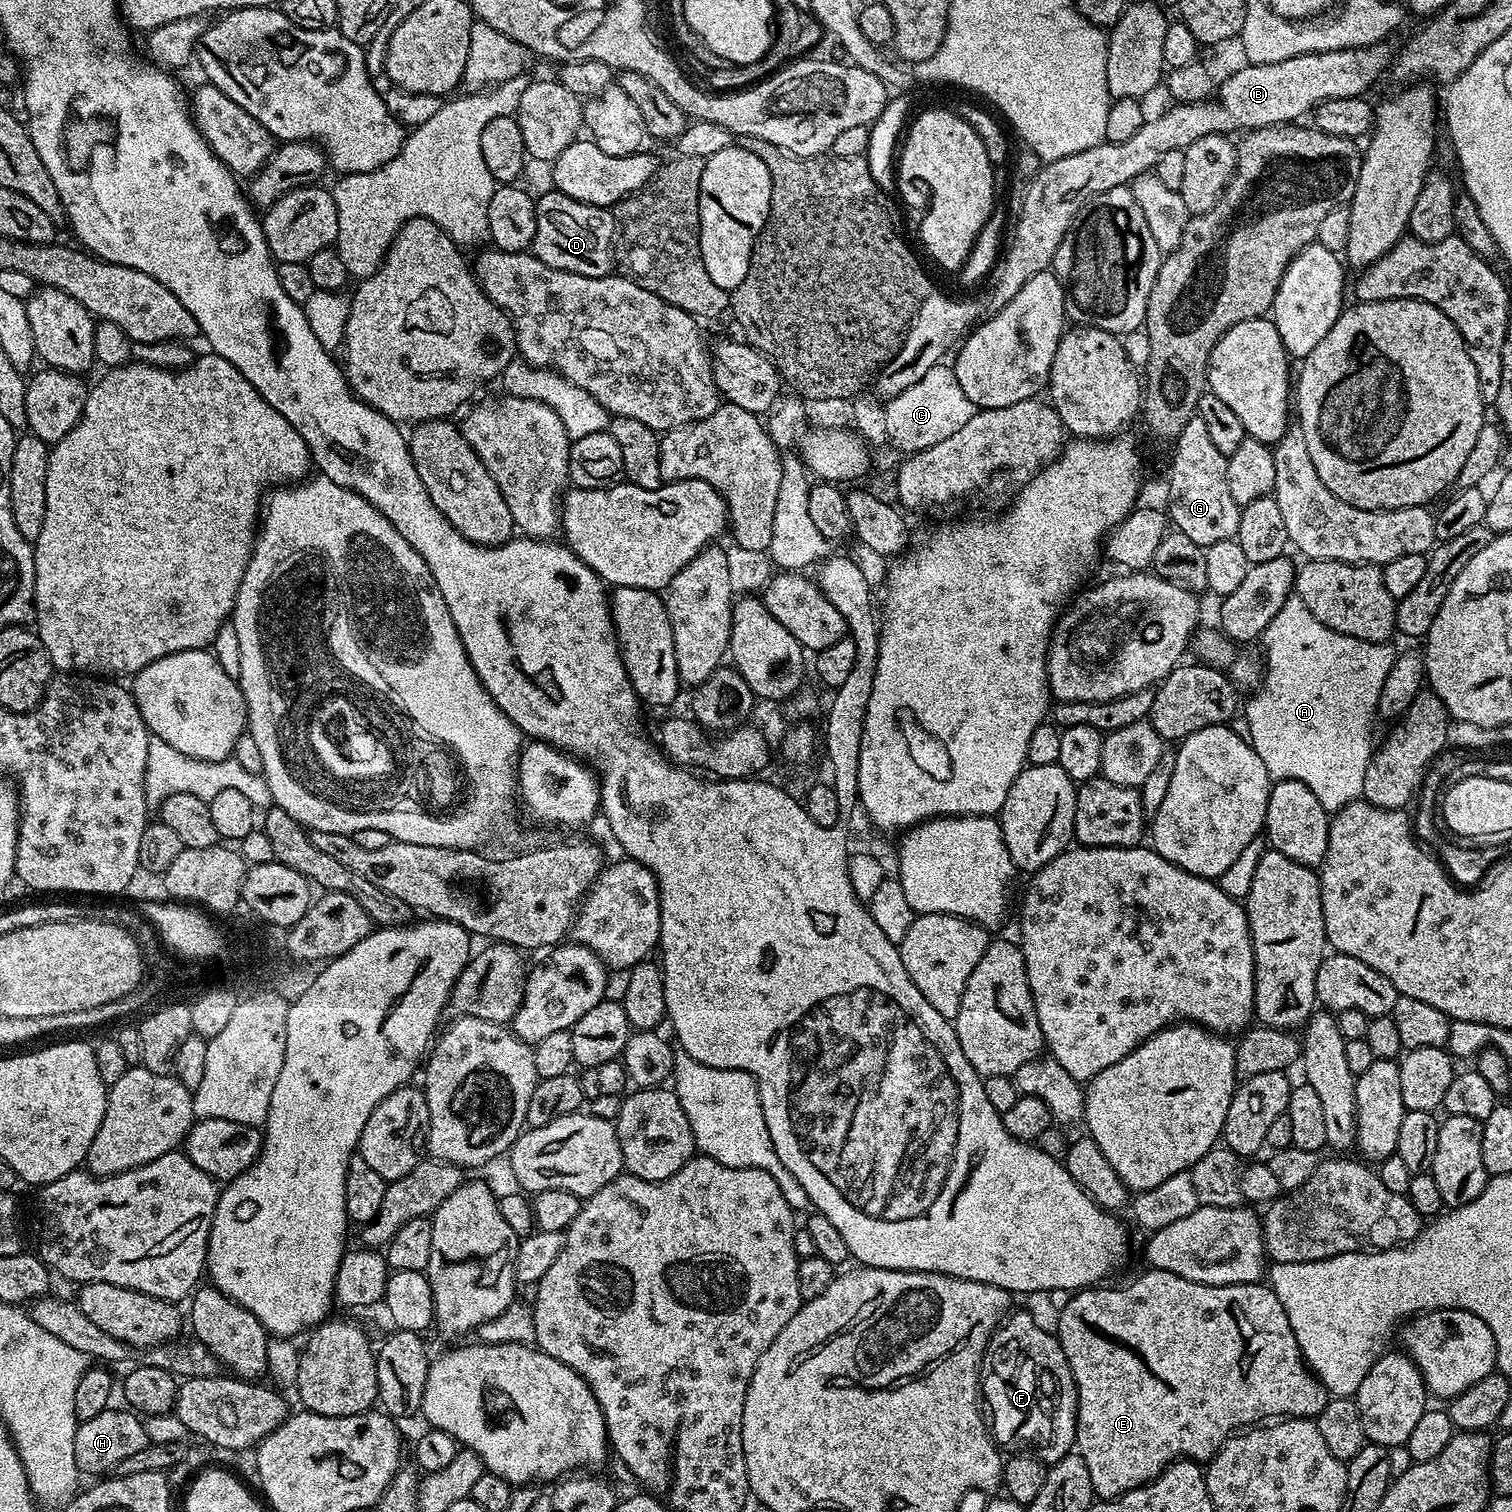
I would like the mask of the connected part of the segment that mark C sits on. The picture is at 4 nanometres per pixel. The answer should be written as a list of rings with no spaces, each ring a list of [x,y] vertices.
[[[941,362],[931,367],[921,381],[885,403],[887,443],[904,452],[902,454],[920,452],[937,445],[966,426],[978,410],[976,404],[966,397],[955,369],[946,365]]]

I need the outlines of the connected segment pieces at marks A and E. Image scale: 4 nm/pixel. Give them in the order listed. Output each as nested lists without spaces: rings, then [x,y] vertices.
[[[1295,594],[1289,596],[1288,601],[1282,606],[1282,610],[1278,610],[1278,614],[1274,614],[1270,626],[1266,626],[1262,637],[1263,644],[1265,668],[1262,668],[1262,679],[1259,681],[1259,684],[1261,683],[1260,689],[1253,694],[1252,701],[1245,708],[1243,705],[1242,708],[1242,715],[1244,715],[1247,722],[1250,722],[1250,744],[1252,749],[1258,754],[1258,758],[1262,758],[1262,766],[1266,766],[1269,777],[1273,781],[1296,779],[1298,782],[1305,783],[1325,810],[1329,814],[1335,814],[1335,812],[1342,810],[1350,802],[1363,797],[1363,782],[1365,781],[1367,764],[1370,763],[1374,751],[1372,723],[1378,720],[1376,711],[1378,698],[1382,692],[1383,682],[1386,681],[1386,674],[1390,673],[1390,668],[1394,666],[1398,655],[1397,649],[1392,649],[1391,643],[1388,642],[1382,644],[1366,642],[1353,636],[1338,634],[1338,630],[1330,630],[1326,626],[1322,626],[1322,622],[1318,622],[1318,618],[1314,618],[1314,614],[1310,614],[1310,610],[1306,610],[1302,598]]]
[[[1154,1268],[1144,1270],[1133,1284],[1128,1284],[1125,1288],[1104,1287],[1089,1286],[1072,1294],[1066,1306],[1059,1309],[1060,1321],[1054,1327],[1076,1383],[1076,1448],[1086,1462],[1086,1470],[1090,1470],[1092,1491],[1100,1500],[1113,1500],[1116,1496],[1150,1483],[1161,1476],[1165,1468],[1175,1460],[1183,1458],[1207,1462],[1216,1455],[1229,1436],[1249,1426],[1259,1425],[1269,1418],[1315,1418],[1328,1404],[1328,1392],[1304,1363],[1304,1355],[1300,1353],[1294,1330],[1290,1330],[1290,1318],[1286,1318],[1286,1310],[1282,1310],[1278,1294],[1274,1294],[1267,1283],[1214,1286],[1199,1284],[1178,1274]]]

